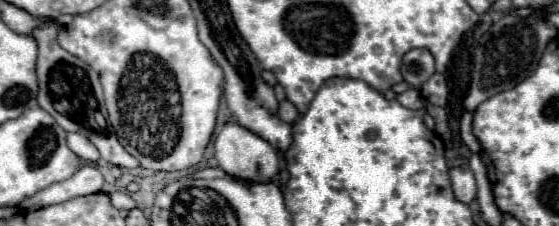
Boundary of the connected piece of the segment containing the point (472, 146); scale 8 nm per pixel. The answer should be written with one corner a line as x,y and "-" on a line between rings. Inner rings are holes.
466,112
460,120
460,140
468,150
480,150
480,144
472,134
472,112

